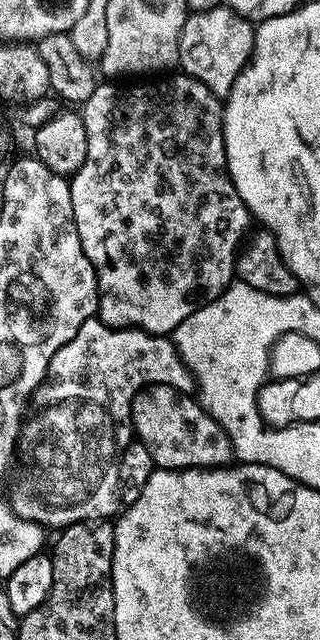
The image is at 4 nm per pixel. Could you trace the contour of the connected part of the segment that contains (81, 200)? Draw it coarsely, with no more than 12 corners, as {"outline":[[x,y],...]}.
{"outline":[[99,83],[73,219],[111,329],[171,335],[251,212],[223,106]]}

